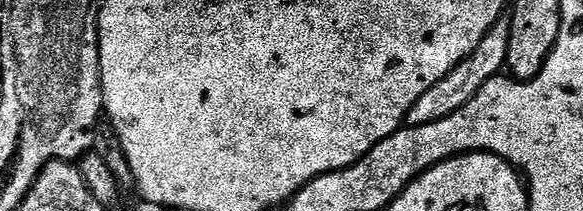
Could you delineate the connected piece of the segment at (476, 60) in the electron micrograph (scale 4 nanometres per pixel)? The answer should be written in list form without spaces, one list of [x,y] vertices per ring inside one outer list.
[[[502,16],[487,32],[479,48],[475,48],[475,52],[467,56],[467,60],[459,63],[446,78],[439,80],[439,84],[427,88],[427,92],[423,92],[419,100],[415,100],[407,119],[408,125],[435,124],[435,120],[459,112],[459,108],[463,108],[463,104],[467,104],[467,100],[471,100],[471,96],[475,96],[475,92],[479,92],[479,88],[483,88],[487,80],[498,77],[506,69],[508,39],[509,20],[508,17]]]

